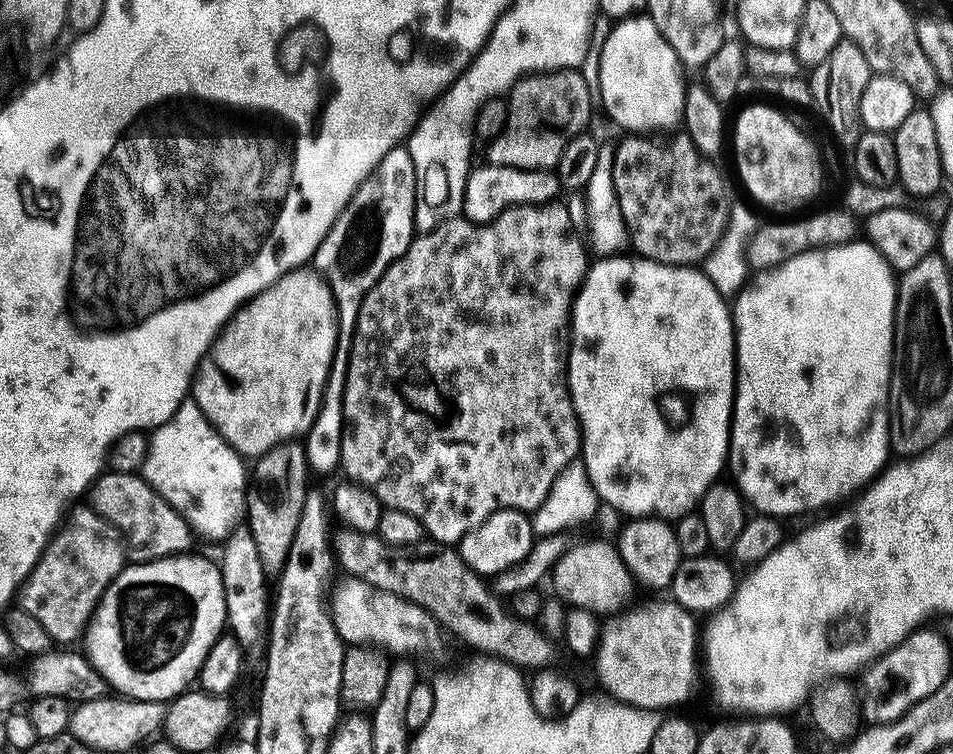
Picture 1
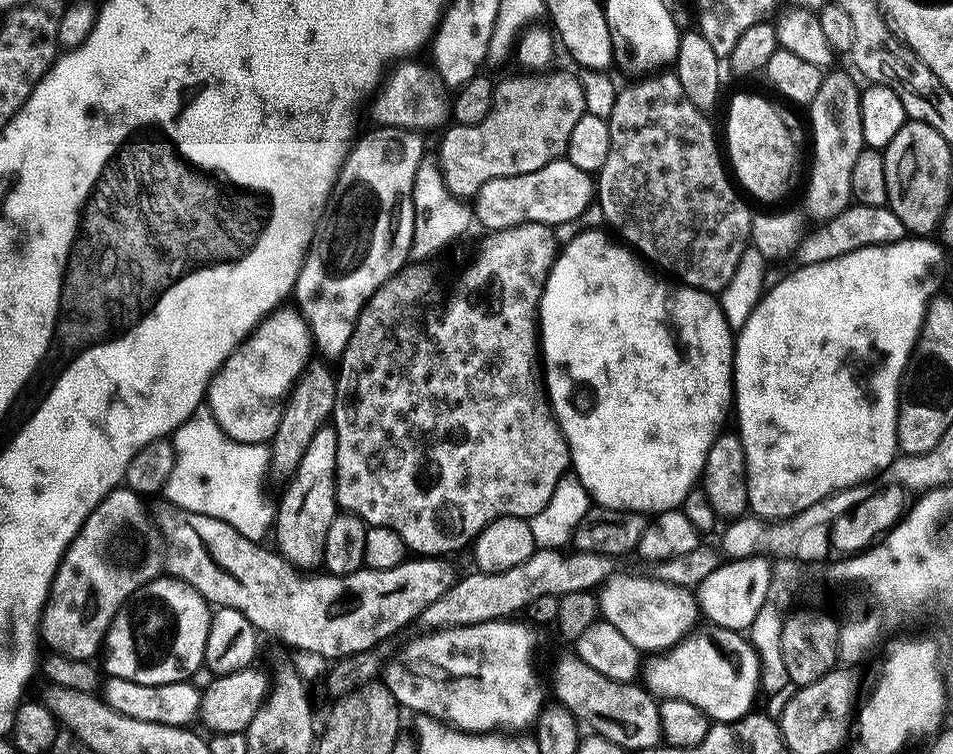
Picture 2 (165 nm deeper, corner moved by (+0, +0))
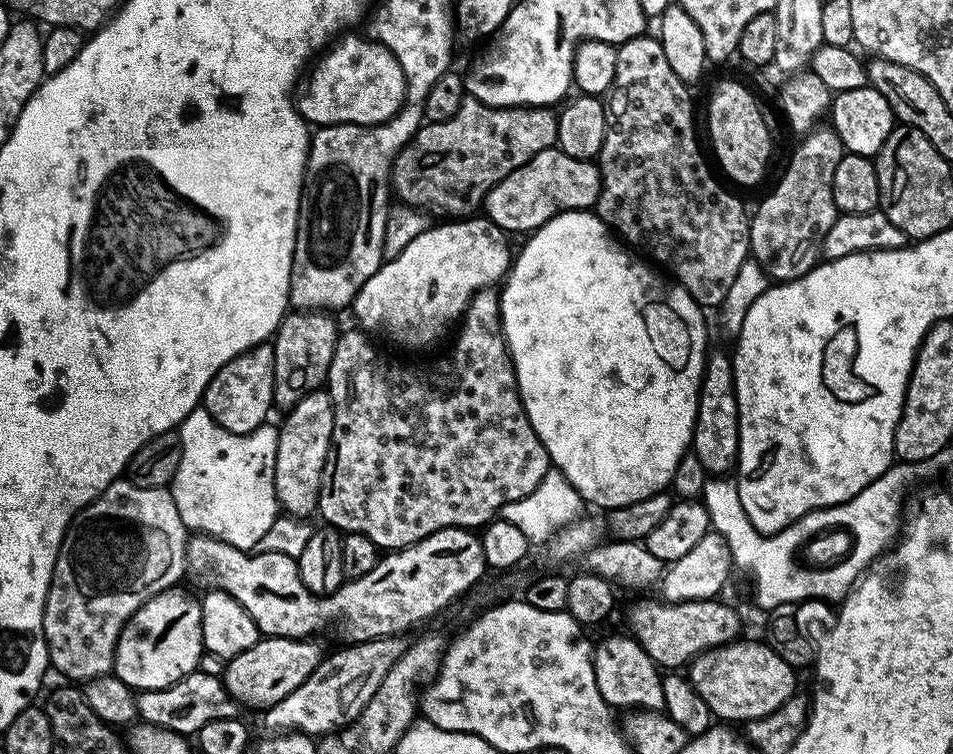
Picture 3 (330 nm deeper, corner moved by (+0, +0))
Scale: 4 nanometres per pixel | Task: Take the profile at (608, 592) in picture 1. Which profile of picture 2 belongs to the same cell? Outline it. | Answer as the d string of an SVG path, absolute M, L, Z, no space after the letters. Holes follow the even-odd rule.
M617 571L609 575L598 588L598 612L603 619L610 622L625 637L630 638L632 645L644 654L656 654L667 650L683 639L685 634L693 627L696 616L698 620L698 601L687 588L679 588L661 580L648 576L631 576L628 572Z

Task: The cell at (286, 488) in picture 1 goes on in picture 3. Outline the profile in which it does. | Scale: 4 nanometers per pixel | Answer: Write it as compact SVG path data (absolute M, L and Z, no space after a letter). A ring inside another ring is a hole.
M292 310L285 315L271 341L274 350L273 405L277 409L293 408L311 392L325 387L330 362L334 358L338 327L333 317L323 310Z

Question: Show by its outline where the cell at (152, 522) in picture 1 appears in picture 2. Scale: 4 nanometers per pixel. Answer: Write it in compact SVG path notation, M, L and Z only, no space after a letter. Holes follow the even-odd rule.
M160 502L160 505L153 510L152 516L156 519L156 528L160 531L160 536L164 539L164 544L168 547L168 556L163 557L162 568L167 575L177 579L184 580L197 592L200 596L208 601L209 605L219 606L222 608L233 608L238 610L247 618L257 630L261 633L266 632L273 636L276 640L281 640L284 644L289 644L292 650L307 650L310 652L318 652L326 660L330 662L339 661L341 658L352 658L357 654L367 653L368 648L372 648L376 644L376 640L384 640L391 632L396 632L399 628L404 628L408 623L415 621L422 610L426 610L426 606L430 606L430 602L434 602L434 598L442 598L444 591L449 588L454 582L454 575L452 576L452 568L444 558L408 558L404 563L394 566L390 570L378 570L373 572L371 570L361 570L352 572L349 576L333 576L331 574L323 574L324 576L316 576L313 580L303 580L301 573L296 571L288 562L280 555L279 551L273 550L271 547L260 548L257 541L246 538L242 534L238 534L238 530L234 530L234 526L230 526L226 522L222 522L218 518L210 518L206 514L194 514L185 508L179 508L177 504L170 504L167 502ZM340 604L340 624L332 617L332 608L338 607Z

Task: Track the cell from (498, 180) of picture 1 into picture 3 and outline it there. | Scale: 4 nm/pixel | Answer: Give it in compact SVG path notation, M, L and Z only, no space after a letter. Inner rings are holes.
M553 146L534 154L526 166L518 166L514 174L506 174L490 190L482 205L487 219L495 222L506 234L524 232L531 234L550 218L563 212L595 209L600 196L600 169L593 161L570 158ZM488 211L488 212L487 212Z

